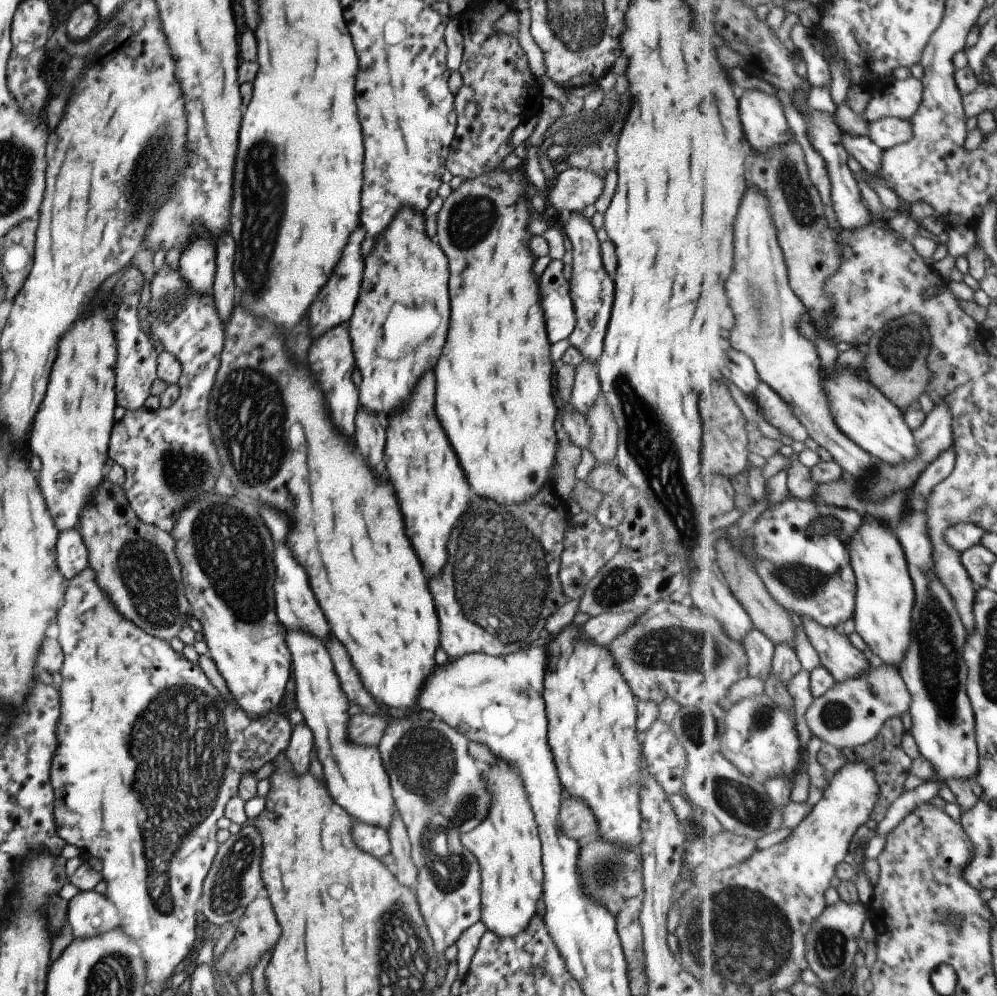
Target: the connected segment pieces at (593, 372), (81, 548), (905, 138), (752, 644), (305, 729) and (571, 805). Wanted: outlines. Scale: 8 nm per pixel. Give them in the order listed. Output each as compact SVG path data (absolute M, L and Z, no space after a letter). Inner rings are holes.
M583 359L580 365L574 368L575 379L571 392L571 404L585 416L585 412L601 392L597 365L591 360Z
M78 528L59 533L56 556L60 572L69 580L89 564L89 552Z
M888 117L870 122L871 136L885 151L910 142L915 137L915 124L908 119Z
M754 627L745 638L748 654L751 656L751 676L764 679L774 670L773 660L777 644L761 628Z
M303 721L295 725L289 738L286 757L292 763L297 773L308 771L311 762L310 753L315 748L314 735L311 728Z
M563 798L559 812L561 828L558 832L570 839L580 840L590 834L596 834L597 818L582 800L578 798Z

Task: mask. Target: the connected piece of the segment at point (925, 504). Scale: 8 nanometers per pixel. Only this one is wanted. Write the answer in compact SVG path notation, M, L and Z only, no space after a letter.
M952 448L944 451L922 473L918 484L909 494L907 513L897 530L911 563L911 573L919 597L913 620L911 649L901 664L903 677L913 694L910 710L913 727L910 732L921 754L934 764L936 775L932 780L945 783L950 779L976 778L981 765L978 722L968 688L971 668L964 654L967 652L970 634L951 590L937 575L935 542L929 525L929 498L932 491L954 472L956 465L957 454L955 448Z

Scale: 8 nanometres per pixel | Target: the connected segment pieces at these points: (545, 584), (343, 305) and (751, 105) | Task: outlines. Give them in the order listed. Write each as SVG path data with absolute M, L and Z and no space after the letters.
M551 482L542 485L528 500L512 506L502 506L486 498L470 500L468 510L450 534L448 568L444 566L438 576L430 578L440 627L439 641L448 660L472 653L504 656L524 650L539 638L548 616L568 601L559 579L559 568L570 517L568 502L556 493Z
M358 226L354 230L354 234L350 236L342 260L336 264L334 274L330 274L328 284L324 286L324 290L320 292L320 298L314 302L314 306L310 308L310 324L312 324L312 336L320 336L324 334L328 328L332 328L338 322L348 322L350 314L354 310L354 302L358 298L358 290L360 290L360 282L362 282L362 240L366 238L366 232L362 226Z
M748 89L741 98L748 140L763 153L796 139L786 116L784 102L762 89Z

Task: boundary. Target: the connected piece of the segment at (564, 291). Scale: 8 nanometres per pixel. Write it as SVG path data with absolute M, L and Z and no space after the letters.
M552 259L540 277L542 308L546 314L546 328L548 328L550 344L569 338L576 324L570 282L564 278L563 267L561 260Z

